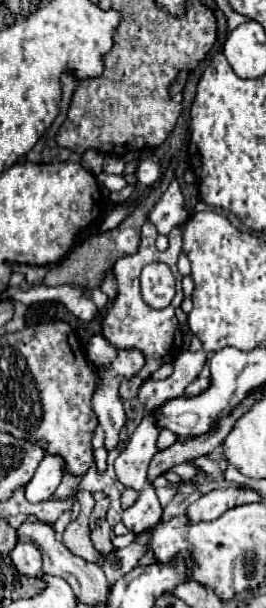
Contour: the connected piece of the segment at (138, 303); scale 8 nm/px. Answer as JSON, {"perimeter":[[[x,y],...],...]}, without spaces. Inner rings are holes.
{"perimeter":[[[145,222],[143,228],[141,228],[141,244],[139,244],[139,250],[133,254],[133,256],[123,256],[121,260],[115,262],[113,270],[115,270],[115,278],[117,278],[117,284],[119,284],[119,292],[117,292],[117,298],[113,300],[113,306],[109,308],[107,316],[103,318],[103,336],[107,338],[107,342],[143,342],[143,355],[145,357],[145,365],[131,380],[123,382],[119,386],[119,396],[129,400],[129,398],[135,398],[141,384],[151,376],[151,372],[155,372],[159,366],[161,366],[161,358],[163,358],[163,364],[165,362],[173,362],[179,354],[181,354],[181,346],[183,346],[183,336],[181,336],[181,328],[179,328],[179,322],[175,318],[175,310],[179,308],[181,300],[183,300],[183,290],[181,290],[181,274],[177,272],[177,256],[183,248],[183,234],[181,234],[181,228],[175,226],[171,232],[169,232],[169,248],[165,252],[159,252],[155,248],[155,238],[157,238],[157,230],[151,222]],[[149,262],[165,262],[175,280],[177,280],[177,294],[173,298],[173,302],[163,308],[163,310],[155,310],[151,308],[143,296],[141,296],[141,288],[139,288],[139,274],[141,274],[141,268]]]}

